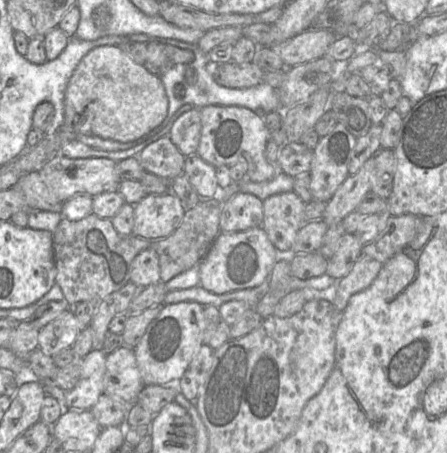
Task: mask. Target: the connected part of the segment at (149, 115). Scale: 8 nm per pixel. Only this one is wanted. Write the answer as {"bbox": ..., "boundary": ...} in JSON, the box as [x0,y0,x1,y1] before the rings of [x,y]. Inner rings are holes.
{"bbox":[58,46,168,146],"boundary":[[[99,46],[78,63],[64,97],[64,122],[58,129],[61,146],[77,135],[129,142],[160,125],[168,111],[168,98],[159,77],[135,62],[121,47]]]}

